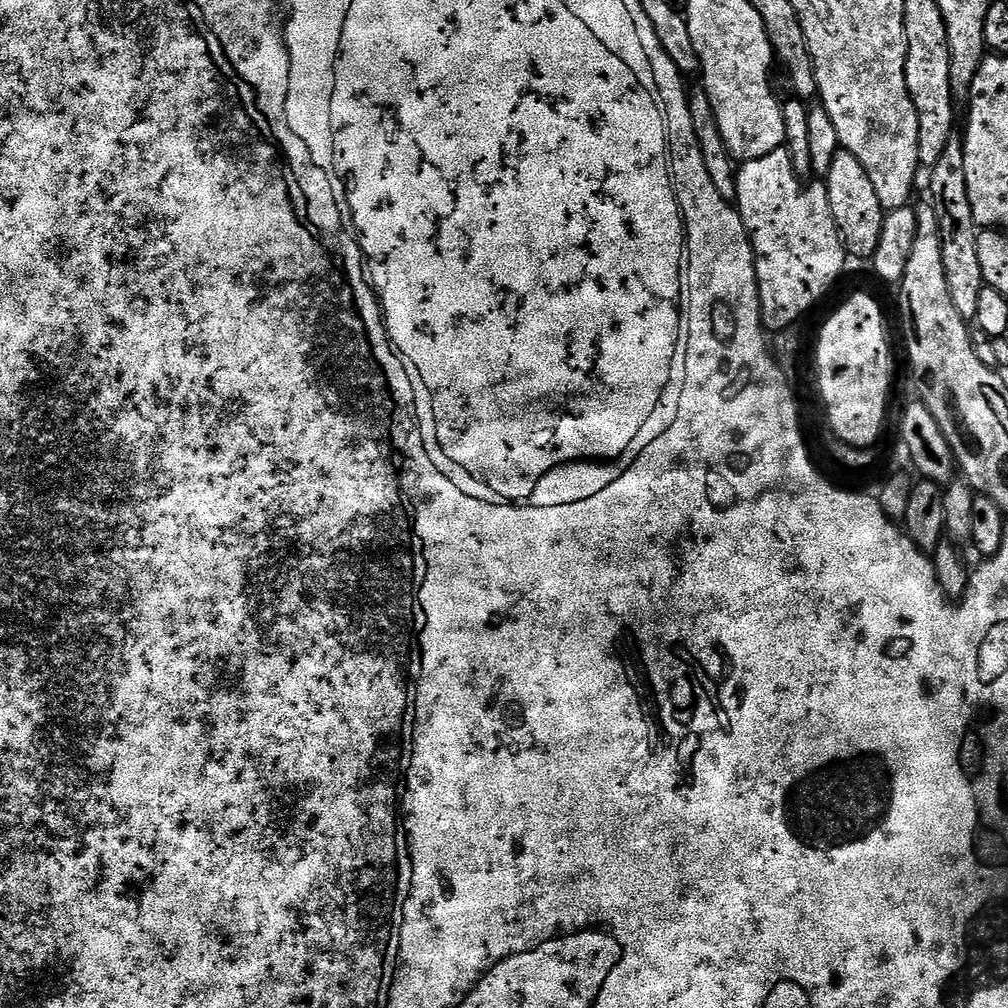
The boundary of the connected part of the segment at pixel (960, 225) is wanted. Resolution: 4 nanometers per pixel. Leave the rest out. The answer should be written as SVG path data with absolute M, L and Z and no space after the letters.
M954 134L950 142L946 142L946 150L942 150L942 158L934 162L934 166L927 173L928 188L932 191L930 203L934 214L938 218L938 234L942 238L942 266L946 270L946 286L950 290L950 302L954 302L954 310L962 314L962 318L969 322L975 321L978 314L978 294L986 287L982 266L978 262L978 238L980 232L974 222L974 210L970 210L970 194L966 190L966 166L964 165L964 138Z

